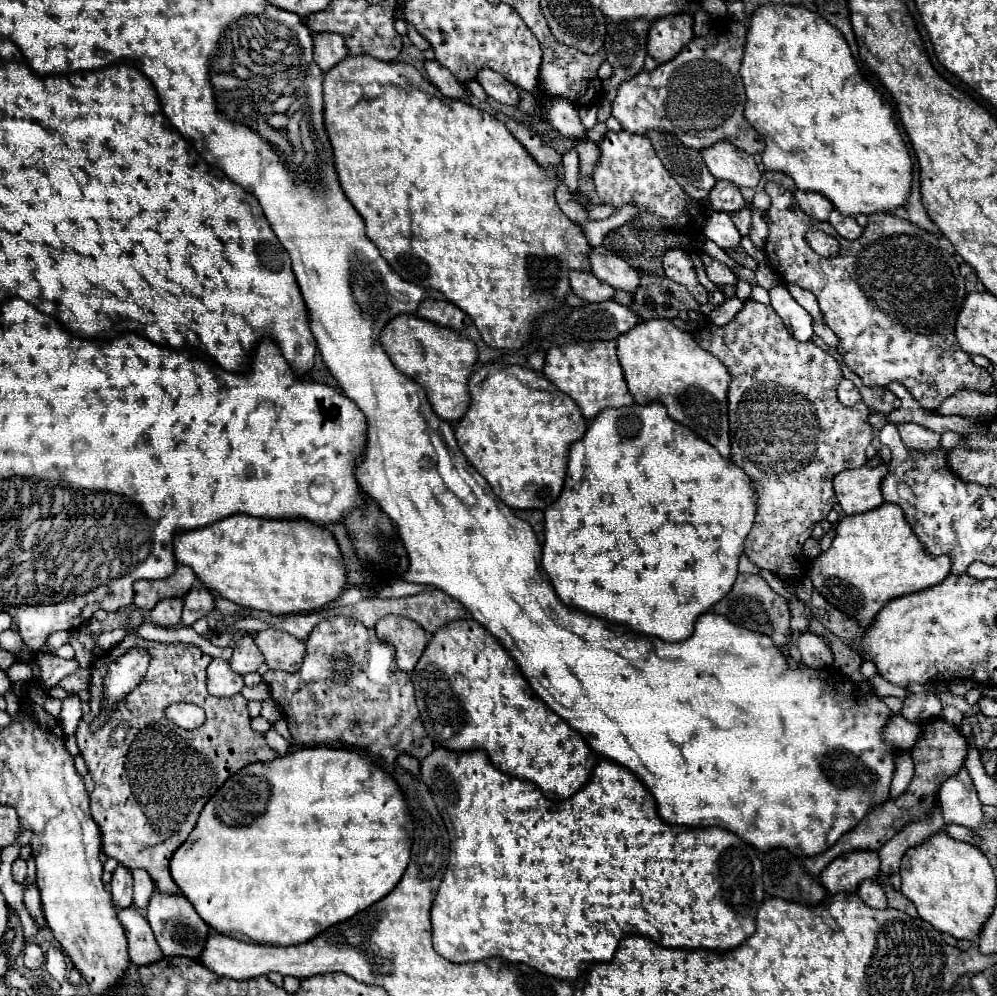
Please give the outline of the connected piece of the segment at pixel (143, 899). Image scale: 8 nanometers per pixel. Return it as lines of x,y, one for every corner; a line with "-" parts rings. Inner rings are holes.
134,869
133,876
133,901
136,907
146,907
150,895
154,893
156,885
144,869

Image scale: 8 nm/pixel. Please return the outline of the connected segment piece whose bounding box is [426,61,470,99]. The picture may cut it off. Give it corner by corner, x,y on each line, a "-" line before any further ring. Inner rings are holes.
426,61
426,71
430,83
434,83
446,97
470,99
470,91
460,85
460,81
456,81
456,77
452,77
452,73
448,73
448,69
444,69
444,65
438,61

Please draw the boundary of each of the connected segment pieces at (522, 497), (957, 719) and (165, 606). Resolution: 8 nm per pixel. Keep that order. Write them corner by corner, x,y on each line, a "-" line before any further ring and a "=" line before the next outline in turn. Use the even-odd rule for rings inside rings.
484,365
468,381
470,405
454,423
458,447
512,509
546,509
564,485
568,449
588,427
578,405
544,375
520,365
=
944,707
944,709
942,709
942,713
940,713
940,717
942,717
944,721
952,723
952,725
960,725
960,723
962,723
962,719
964,719
962,711
958,711
956,707
=
170,597
164,601
158,601
158,605
150,611
150,619
154,625
160,627
174,627
180,623
182,613
182,597

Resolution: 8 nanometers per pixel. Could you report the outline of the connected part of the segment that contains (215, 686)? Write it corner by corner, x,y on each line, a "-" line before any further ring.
212,659
208,665
208,691
216,697
232,697
240,693
244,687
244,681
240,675
236,675
228,661

